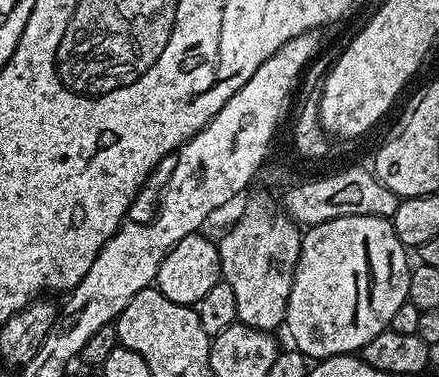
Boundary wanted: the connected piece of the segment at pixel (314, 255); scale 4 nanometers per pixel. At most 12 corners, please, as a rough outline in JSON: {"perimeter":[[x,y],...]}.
{"perimeter":[[388,218],[308,227],[283,323],[320,360],[359,352],[407,301]]}

